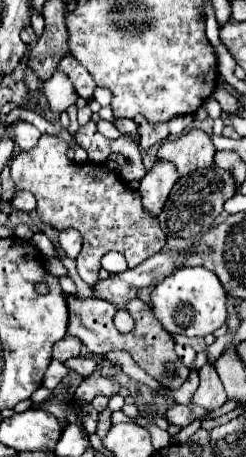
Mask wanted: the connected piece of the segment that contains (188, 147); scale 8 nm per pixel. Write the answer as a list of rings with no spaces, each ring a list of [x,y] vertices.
[[[190,129],[178,139],[166,141],[158,149],[158,159],[172,161],[180,175],[188,175],[200,167],[210,167],[214,153],[216,149],[210,135],[202,129]]]

